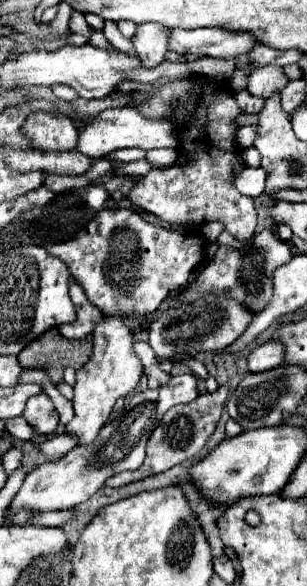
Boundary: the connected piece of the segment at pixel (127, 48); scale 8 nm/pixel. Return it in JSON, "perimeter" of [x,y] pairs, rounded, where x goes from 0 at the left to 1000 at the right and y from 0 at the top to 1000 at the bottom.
{"perimeter":[[[342,36],[342,49],[336,49],[336,56],[342,56],[349,70],[355,70],[355,73],[362,73],[375,84],[388,84],[388,87],[407,87],[414,94],[446,94],[446,87],[440,87],[440,80],[433,80],[433,73],[427,73],[414,63],[401,63],[401,60],[388,56],[388,49],[381,49],[381,39]]]}

